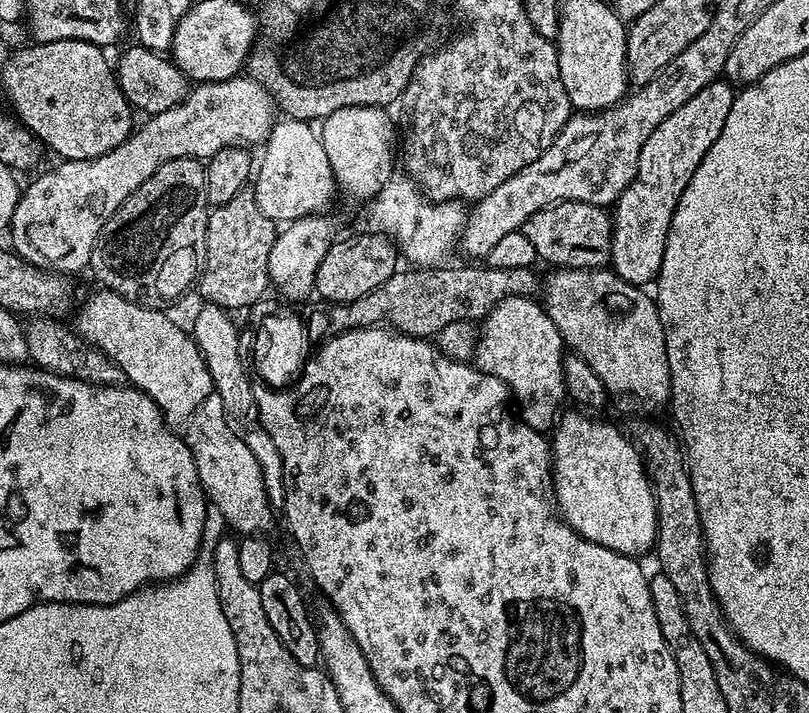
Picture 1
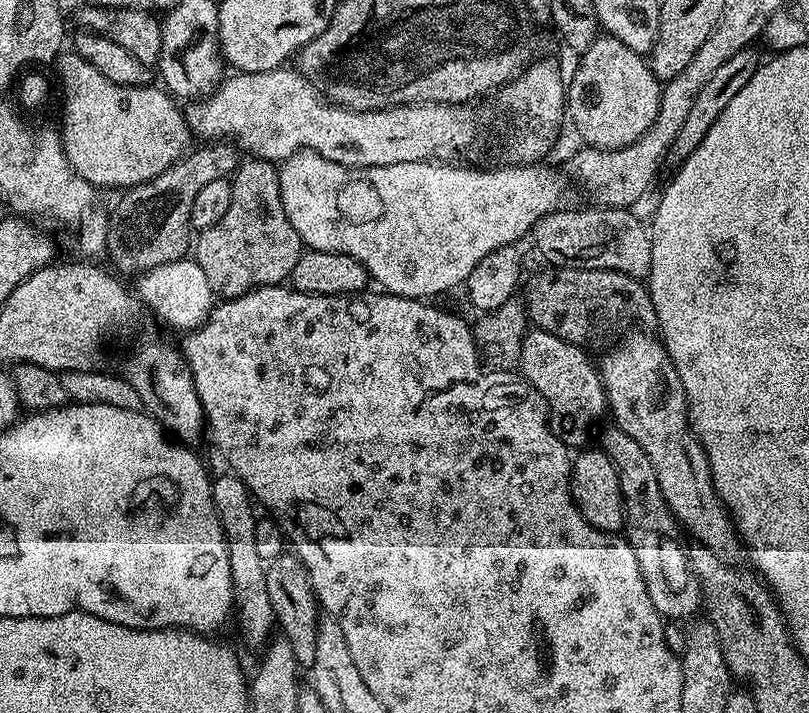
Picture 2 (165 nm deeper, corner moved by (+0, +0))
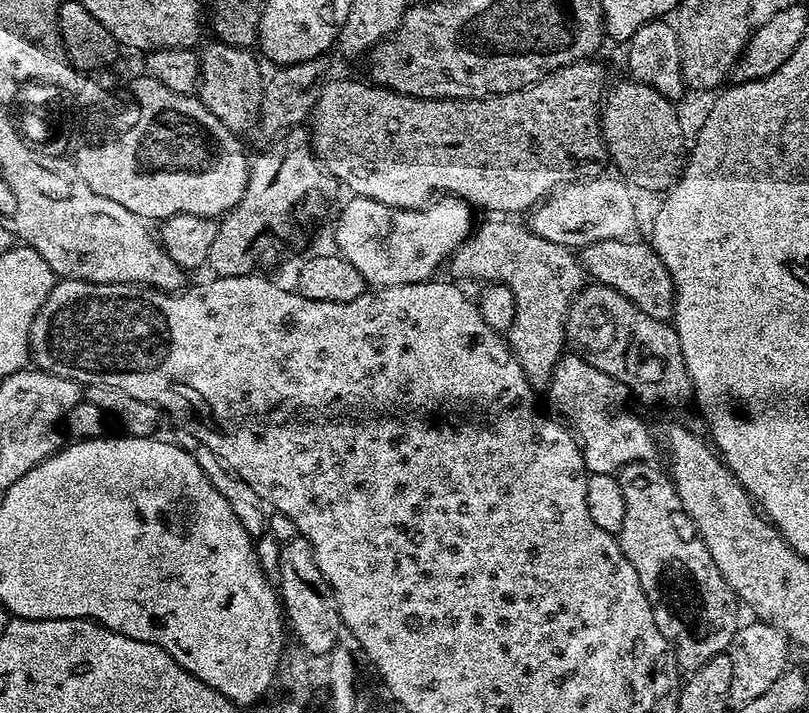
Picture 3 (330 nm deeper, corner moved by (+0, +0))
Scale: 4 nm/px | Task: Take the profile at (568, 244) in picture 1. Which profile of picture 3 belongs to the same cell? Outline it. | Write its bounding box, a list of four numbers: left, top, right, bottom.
[578,238,676,321]

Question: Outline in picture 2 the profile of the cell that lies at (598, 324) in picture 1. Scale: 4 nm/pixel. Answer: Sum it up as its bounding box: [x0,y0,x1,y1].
[598,330,742,566]

